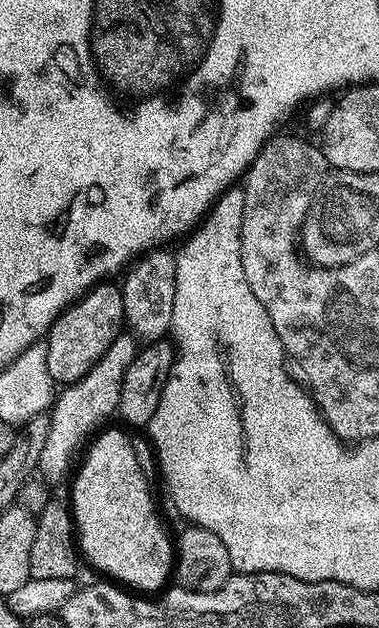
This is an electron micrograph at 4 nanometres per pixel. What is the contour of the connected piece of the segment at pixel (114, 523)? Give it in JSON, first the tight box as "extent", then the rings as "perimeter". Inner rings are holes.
{"extent":[71,429,175,591],"perimeter":[[[124,429],[104,430],[88,443],[85,463],[73,482],[71,509],[80,553],[84,557],[86,554],[99,569],[106,570],[113,577],[110,579],[134,591],[160,591],[175,570],[174,543],[161,527],[161,518],[149,491],[150,479],[143,476],[143,468],[135,460],[133,438],[125,435]]]}

